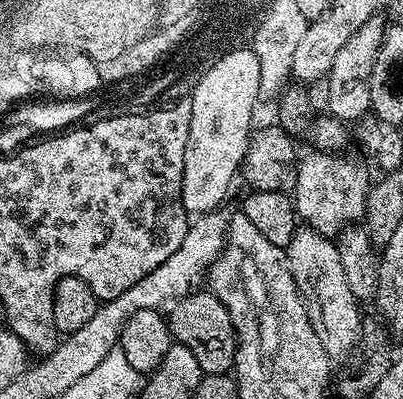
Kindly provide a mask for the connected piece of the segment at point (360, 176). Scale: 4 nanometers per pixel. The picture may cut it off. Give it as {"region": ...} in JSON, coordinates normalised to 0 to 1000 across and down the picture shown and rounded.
{"region":[[[767,378],[742,396],[734,419],[730,511],[734,541],[762,571],[801,594],[831,596],[849,576],[903,544],[913,506],[916,416],[881,404],[873,393],[836,388],[831,381]]]}

